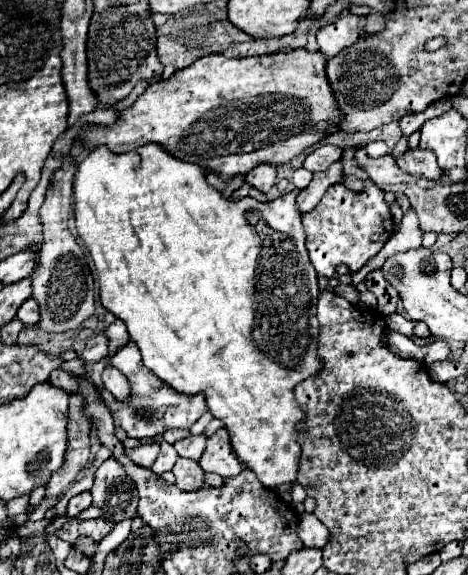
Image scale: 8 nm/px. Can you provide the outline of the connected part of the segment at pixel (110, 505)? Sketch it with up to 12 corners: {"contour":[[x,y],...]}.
{"contour":[[108,458],[90,492],[106,518],[136,514],[138,490],[124,466]]}

